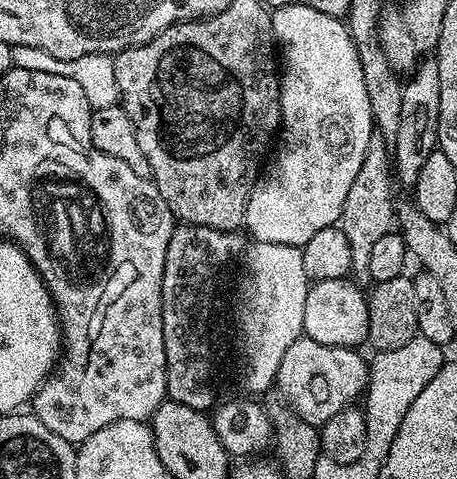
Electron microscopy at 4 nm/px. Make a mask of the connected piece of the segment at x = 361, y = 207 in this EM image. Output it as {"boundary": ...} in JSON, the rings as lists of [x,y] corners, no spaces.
{"boundary":[[[375,135],[367,147],[367,155],[363,155],[363,164],[355,174],[355,183],[351,183],[351,191],[347,191],[347,199],[343,199],[343,211],[339,228],[347,235],[347,243],[351,247],[352,272],[368,274],[368,261],[375,242],[383,239],[395,225],[395,168],[391,156],[390,142],[384,137]]]}

